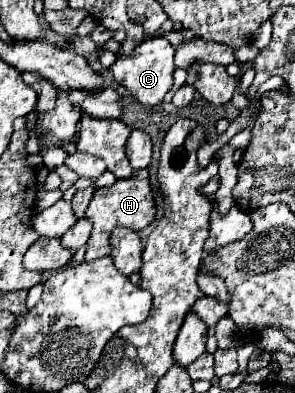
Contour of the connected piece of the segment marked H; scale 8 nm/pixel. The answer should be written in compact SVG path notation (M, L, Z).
M145 169L135 171L133 177L129 177L129 179L119 179L111 187L97 189L87 211L85 211L85 219L93 223L93 231L87 241L87 251L85 251L85 263L91 263L95 259L109 255L109 251L111 251L109 235L113 229L127 227L131 231L141 231L155 219L155 203L153 203L147 171Z

